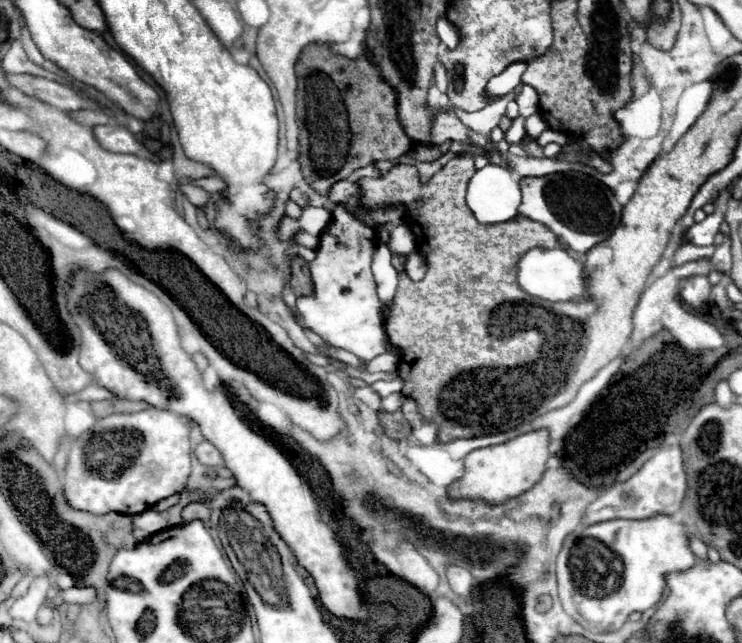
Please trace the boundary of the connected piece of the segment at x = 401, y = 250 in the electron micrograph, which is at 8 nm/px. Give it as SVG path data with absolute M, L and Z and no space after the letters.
M394 227L388 247L394 255L410 255L416 249L416 239L410 227Z

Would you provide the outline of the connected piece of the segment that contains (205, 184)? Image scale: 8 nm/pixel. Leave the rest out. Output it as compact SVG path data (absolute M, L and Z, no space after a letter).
M216 177L192 179L190 183L192 183L192 185L196 185L196 187L202 187L202 189L204 189L204 191L208 191L208 193L220 193L220 191L224 189L224 183L220 183L220 179L216 179Z

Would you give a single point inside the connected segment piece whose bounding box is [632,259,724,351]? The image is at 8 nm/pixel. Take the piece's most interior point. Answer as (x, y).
(660, 307)

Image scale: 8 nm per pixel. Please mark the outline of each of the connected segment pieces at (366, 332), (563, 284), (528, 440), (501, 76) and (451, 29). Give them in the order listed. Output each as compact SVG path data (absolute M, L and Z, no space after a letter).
M342 205L328 209L332 211L332 221L320 237L316 259L310 263L316 291L312 297L298 297L296 305L306 327L330 345L346 349L368 363L388 351L384 315L378 311L382 309L382 301L378 299L376 281L370 269L372 253L376 249L376 235L372 227L364 225L356 213L350 213Z
M532 249L524 255L518 267L518 283L530 295L546 301L588 301L590 293L586 287L584 265L570 257L564 249Z
M536 429L524 435L518 435L500 445L484 447L470 453L466 459L466 473L462 479L452 483L452 497L468 497L468 499L484 499L486 503L504 503L512 495L522 495L528 491L546 471L546 463L550 457L550 435L546 429Z
M524 61L510 63L502 73L498 73L496 77L492 77L488 81L488 95L506 95L506 93L514 91L520 85L524 71L526 71Z
M444 15L444 17L440 17L438 19L438 37L450 47L450 49L454 49L456 45L458 45L458 41L460 41L460 31L458 31L458 27Z

